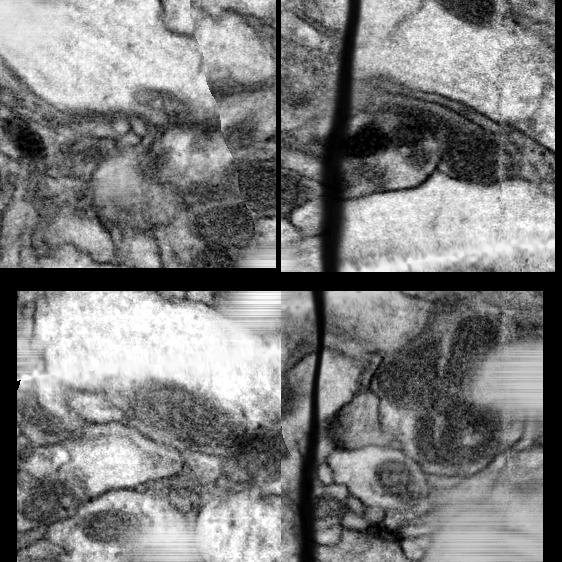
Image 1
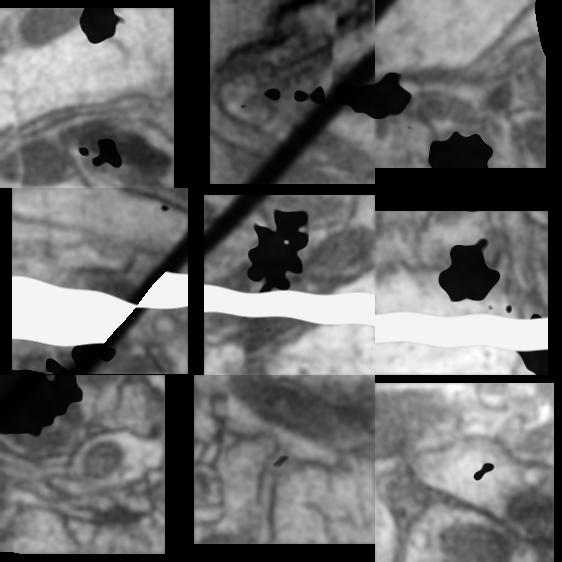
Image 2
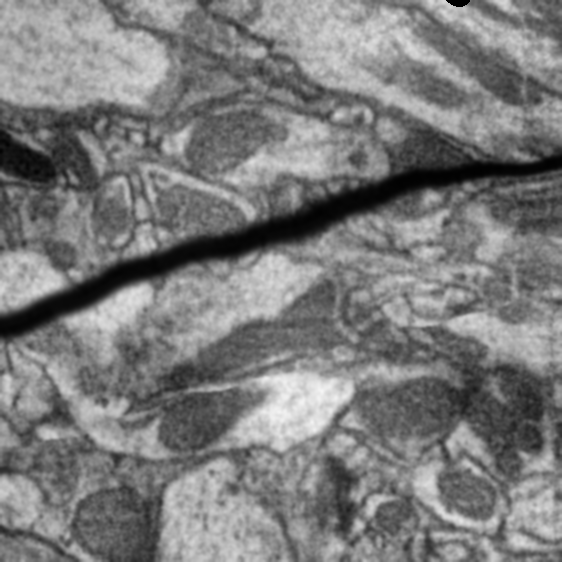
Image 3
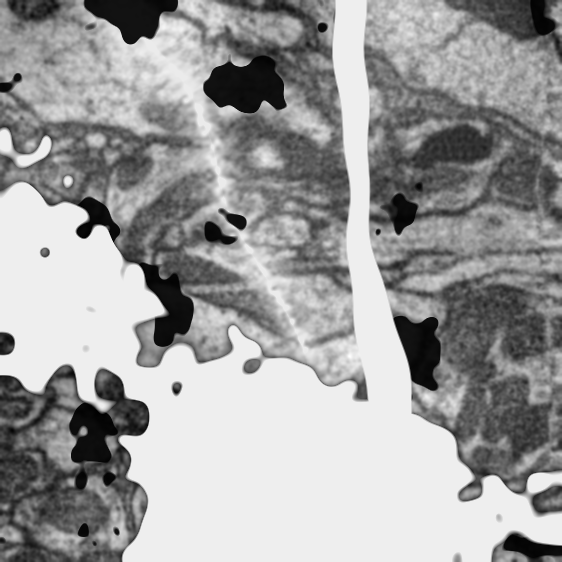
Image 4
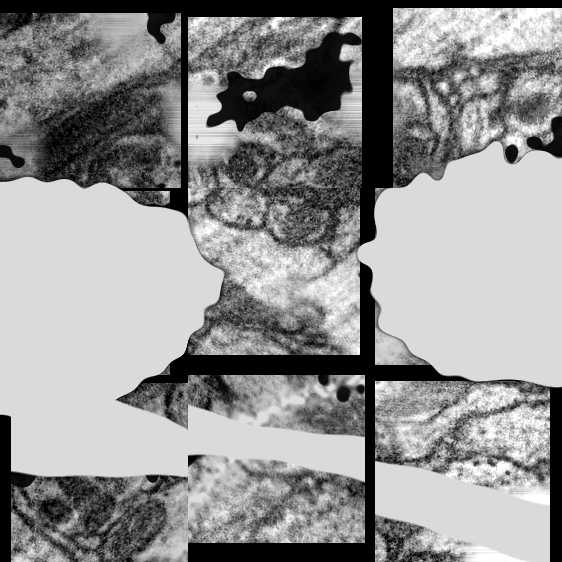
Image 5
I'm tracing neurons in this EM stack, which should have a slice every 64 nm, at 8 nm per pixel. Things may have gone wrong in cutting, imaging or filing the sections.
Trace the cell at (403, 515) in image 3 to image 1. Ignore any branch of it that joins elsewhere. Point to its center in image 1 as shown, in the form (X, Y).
(321, 509)

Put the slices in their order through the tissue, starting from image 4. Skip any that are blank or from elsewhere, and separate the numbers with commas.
4, 2, 1, 5, 3

